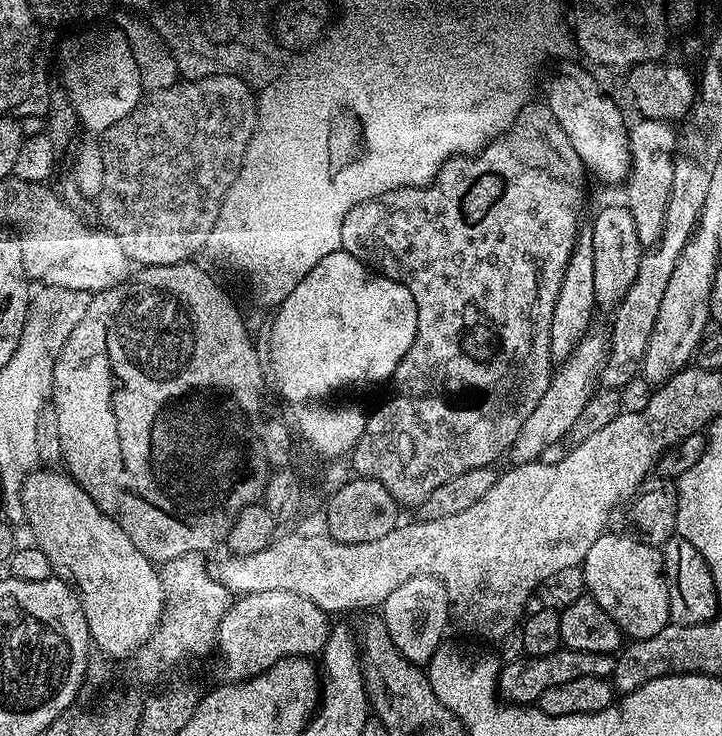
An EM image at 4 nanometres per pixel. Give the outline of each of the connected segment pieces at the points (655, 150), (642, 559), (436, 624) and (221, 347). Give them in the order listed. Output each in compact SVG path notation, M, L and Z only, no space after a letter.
M641 119L636 125L628 128L628 150L630 152L628 176L623 185L623 203L626 205L630 218L636 227L636 237L642 246L655 244L662 232L662 222L666 214L666 202L670 198L670 186L674 182L674 162L676 156L677 129L663 120Z
M605 531L590 546L582 571L587 595L592 597L624 633L629 641L654 638L670 623L668 579L664 577L664 558L660 548L652 548L628 534L615 536Z
M419 576L398 586L381 605L380 614L399 652L412 664L424 666L443 643L442 636L450 622L451 608L442 584L432 577Z
M196 262L186 264L175 264L174 266L147 266L141 267L140 272L135 273L134 278L129 279L127 284L119 284L117 288L111 288L106 292L99 293L93 299L91 306L86 310L86 318L82 318L82 322L78 322L78 326L74 326L74 330L70 334L70 338L64 344L60 355L56 357L56 365L52 371L52 391L50 393L51 403L54 405L54 411L58 420L59 437L61 438L61 450L63 452L63 463L66 465L67 471L73 480L77 480L82 488L86 490L86 494L90 494L90 498L98 505L104 513L110 518L114 518L114 522L118 522L118 526L122 526L122 530L126 532L130 542L134 542L134 546L138 548L148 560L155 562L157 565L163 566L169 560L182 558L188 554L209 554L216 547L223 545L228 539L230 530L234 526L234 522L238 518L238 514L242 514L242 510L246 510L246 506L251 504L259 504L264 499L264 491L266 490L268 478L270 475L270 465L266 454L262 450L262 430L266 415L264 416L264 376L266 380L266 368L262 363L262 356L256 353L256 344L252 341L252 336L248 333L248 328L244 325L244 318L236 309L236 304L230 297L224 293L224 288L207 272L204 268L199 268Z

